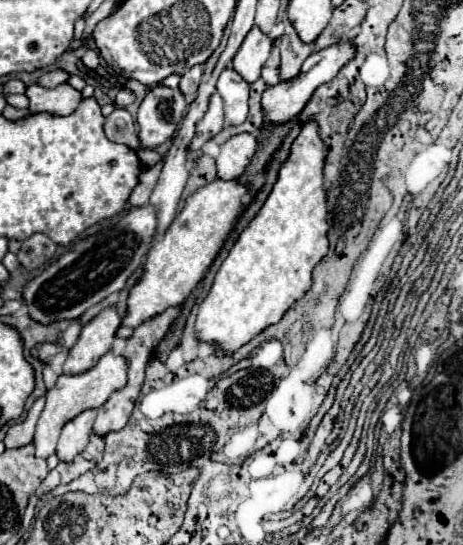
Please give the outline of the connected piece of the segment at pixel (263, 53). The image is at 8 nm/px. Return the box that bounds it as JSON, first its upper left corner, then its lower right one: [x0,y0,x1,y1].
[233,27,271,83]

